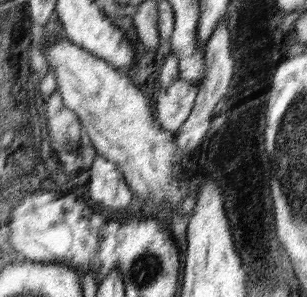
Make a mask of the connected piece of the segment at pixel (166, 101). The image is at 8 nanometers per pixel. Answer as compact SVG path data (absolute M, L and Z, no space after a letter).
M175 80L157 95L157 125L177 132L193 110L198 86L190 80Z

